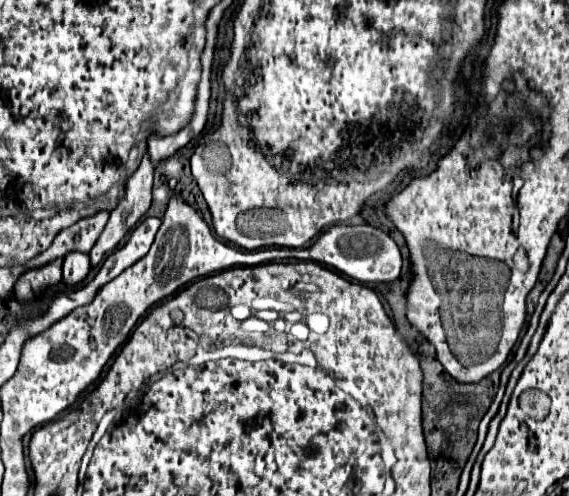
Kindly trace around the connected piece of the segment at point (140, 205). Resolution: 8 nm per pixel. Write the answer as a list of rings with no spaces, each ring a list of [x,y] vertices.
[[[150,156],[142,158],[140,168],[126,182],[126,196],[120,200],[118,208],[110,214],[110,220],[100,234],[98,242],[90,252],[90,266],[96,268],[104,256],[116,250],[116,246],[124,240],[124,236],[136,226],[136,222],[148,212],[152,202],[152,174],[154,166]]]

